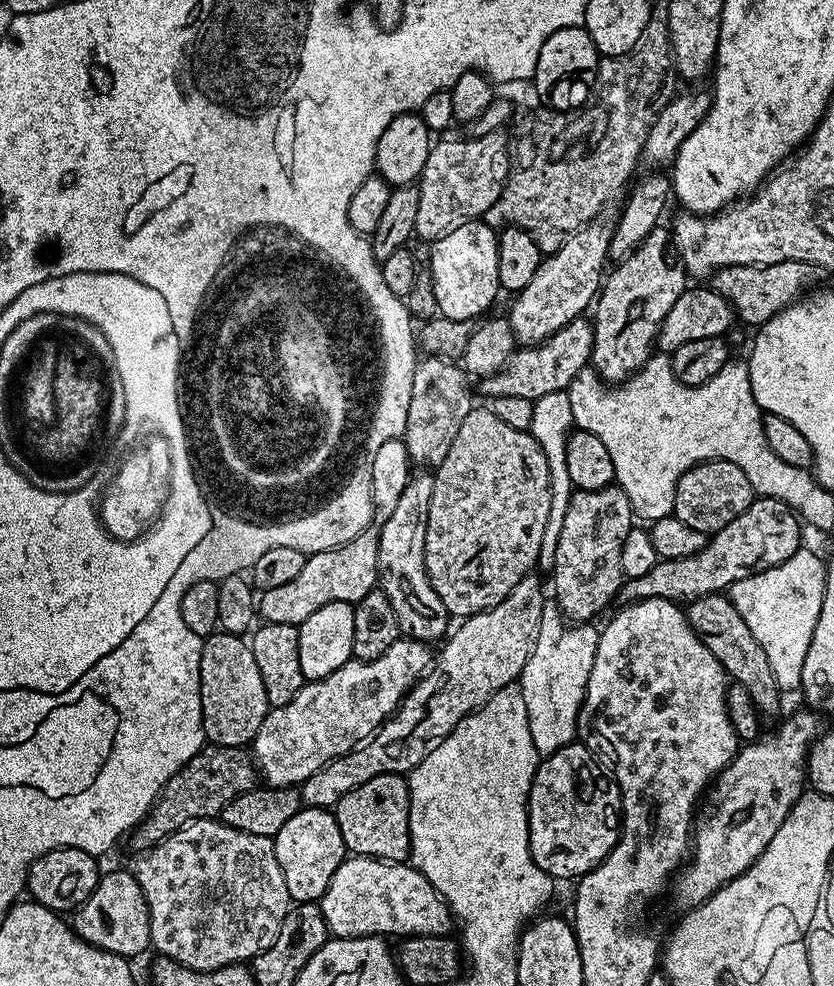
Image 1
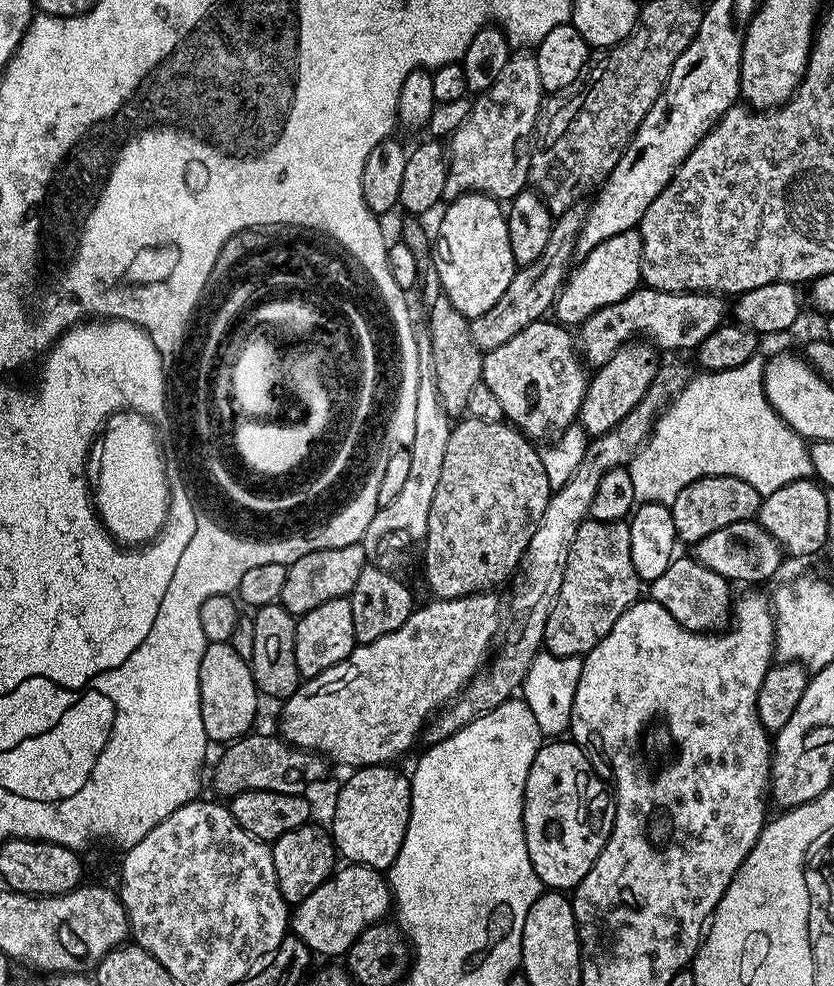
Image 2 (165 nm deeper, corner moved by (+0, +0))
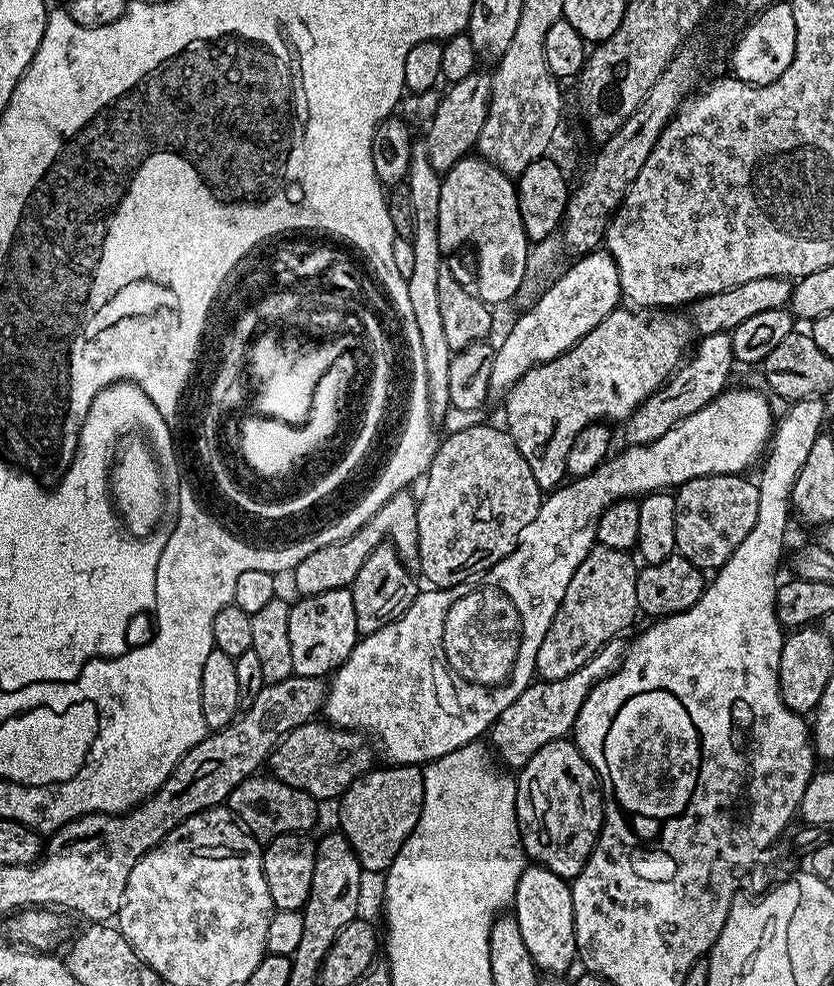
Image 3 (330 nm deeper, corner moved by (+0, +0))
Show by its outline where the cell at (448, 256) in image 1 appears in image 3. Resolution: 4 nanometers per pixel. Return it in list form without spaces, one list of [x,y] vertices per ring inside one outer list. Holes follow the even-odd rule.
[[[469,154],[458,161],[449,172],[443,173],[440,185],[442,199],[438,201],[438,246],[441,253],[456,252],[463,244],[472,244],[476,251],[476,295],[489,306],[504,304],[507,300],[509,303],[515,297],[518,286],[522,286],[530,247],[526,230],[522,230],[522,214],[518,214],[518,198],[513,177],[507,176],[489,160]]]

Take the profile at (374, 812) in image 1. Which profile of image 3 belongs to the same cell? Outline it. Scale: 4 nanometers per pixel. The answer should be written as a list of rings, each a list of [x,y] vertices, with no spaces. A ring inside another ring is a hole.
[[[398,764],[373,767],[372,771],[360,776],[339,797],[340,824],[339,831],[350,842],[365,873],[387,873],[388,867],[398,858],[398,850],[414,830],[422,814],[424,801],[424,773],[417,765]]]

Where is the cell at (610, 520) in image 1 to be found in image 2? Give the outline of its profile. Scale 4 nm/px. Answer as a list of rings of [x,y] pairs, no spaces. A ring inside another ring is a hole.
[[[591,518],[585,519],[574,534],[574,542],[570,546],[566,566],[558,581],[554,599],[549,607],[549,616],[545,624],[542,645],[543,651],[554,656],[583,657],[612,629],[614,622],[618,622],[621,614],[631,604],[636,603],[641,595],[640,587],[642,587],[640,575],[634,570],[634,562],[630,562],[628,524],[618,520],[602,522]]]

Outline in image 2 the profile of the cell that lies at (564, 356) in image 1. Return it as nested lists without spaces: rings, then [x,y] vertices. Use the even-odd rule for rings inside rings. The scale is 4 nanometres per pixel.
[[[641,286],[634,289],[626,298],[622,298],[622,302],[614,302],[614,306],[602,306],[602,310],[590,314],[590,318],[578,325],[578,351],[585,365],[597,369],[610,362],[617,350],[637,338],[661,353],[680,352],[683,348],[695,350],[706,337],[714,334],[714,330],[725,323],[724,300],[723,295],[711,292],[663,292],[657,288]]]

